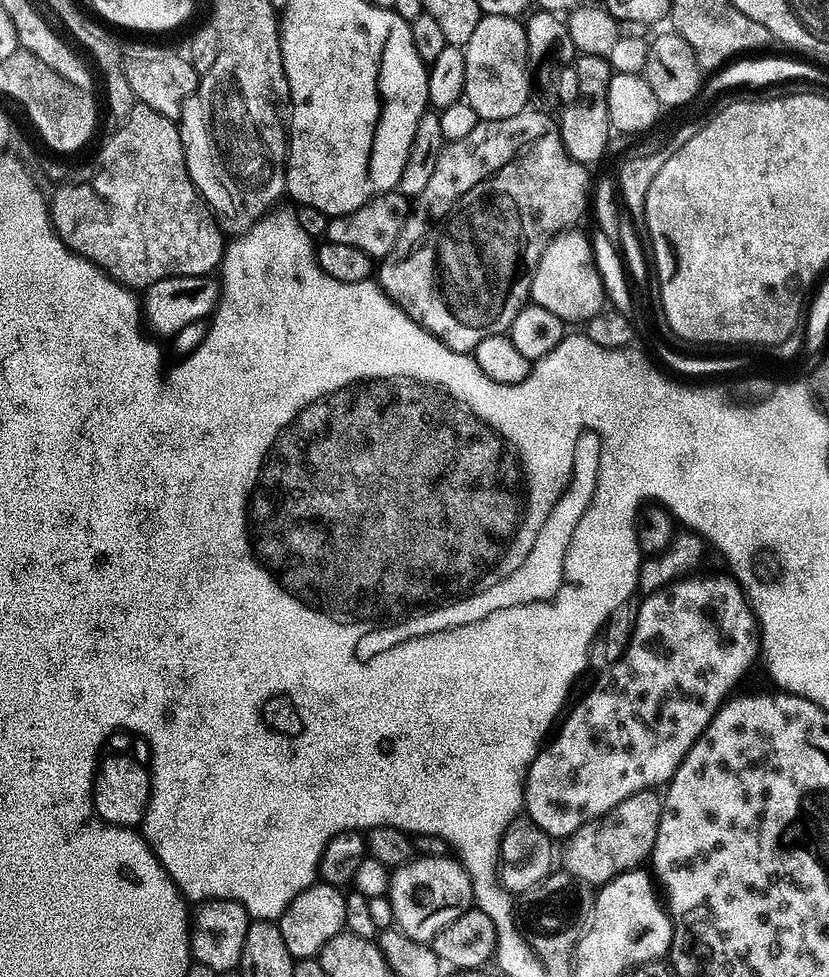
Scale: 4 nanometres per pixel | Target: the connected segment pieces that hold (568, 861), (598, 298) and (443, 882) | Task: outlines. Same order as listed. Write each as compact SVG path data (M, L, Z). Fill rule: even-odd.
M647 790L630 794L603 816L594 817L567 837L564 848L563 871L589 885L599 886L618 874L635 869L649 859L658 834L662 796L659 791Z
M574 230L557 232L545 243L540 260L532 272L530 300L550 310L550 314L558 314L558 318L569 325L583 325L605 307L606 293L600 271L596 268L591 239L580 232L571 231Z
M417 855L400 867L393 867L388 877L387 898L394 910L394 924L411 939L431 942L444 928L445 921L432 920L443 912L459 914L473 903L472 883L460 861L451 855Z

